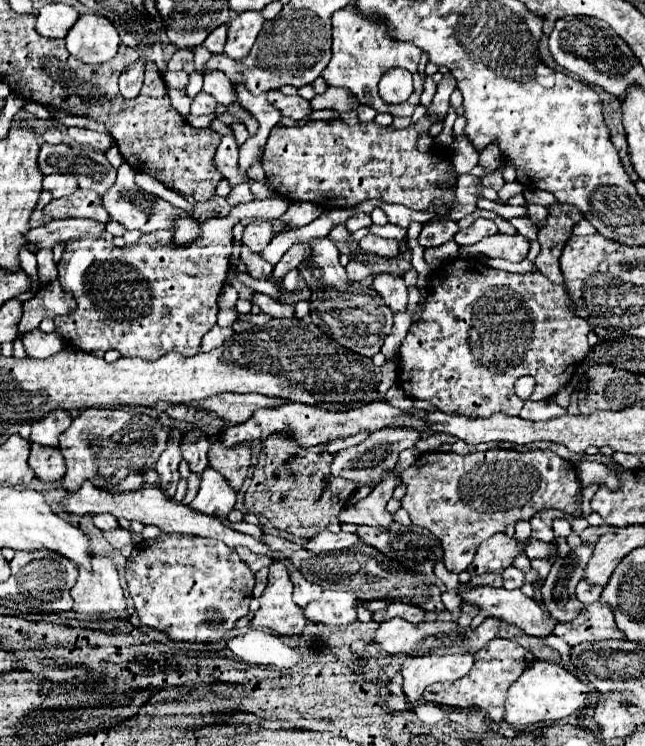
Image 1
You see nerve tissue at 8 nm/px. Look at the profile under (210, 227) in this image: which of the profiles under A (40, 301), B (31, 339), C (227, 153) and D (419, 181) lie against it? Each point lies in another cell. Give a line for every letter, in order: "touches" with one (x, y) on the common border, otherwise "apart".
A: touches (71, 295)
B: touches (62, 337)
C: apart
D: touches (282, 197)

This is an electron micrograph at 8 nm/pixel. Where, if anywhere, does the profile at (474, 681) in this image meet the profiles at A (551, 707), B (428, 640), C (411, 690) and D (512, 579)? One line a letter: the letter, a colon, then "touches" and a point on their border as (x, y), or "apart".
A: touches (511, 684)
B: touches (485, 646)
C: touches (449, 681)
D: apart

